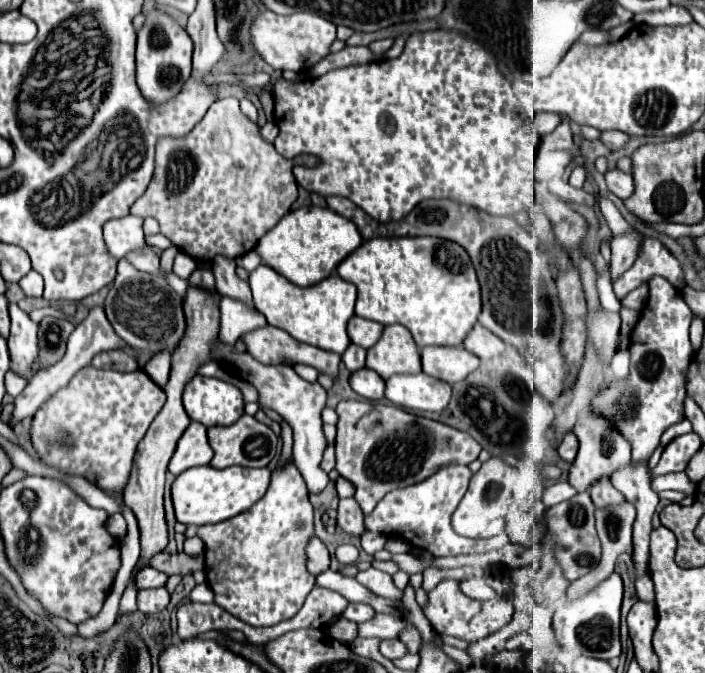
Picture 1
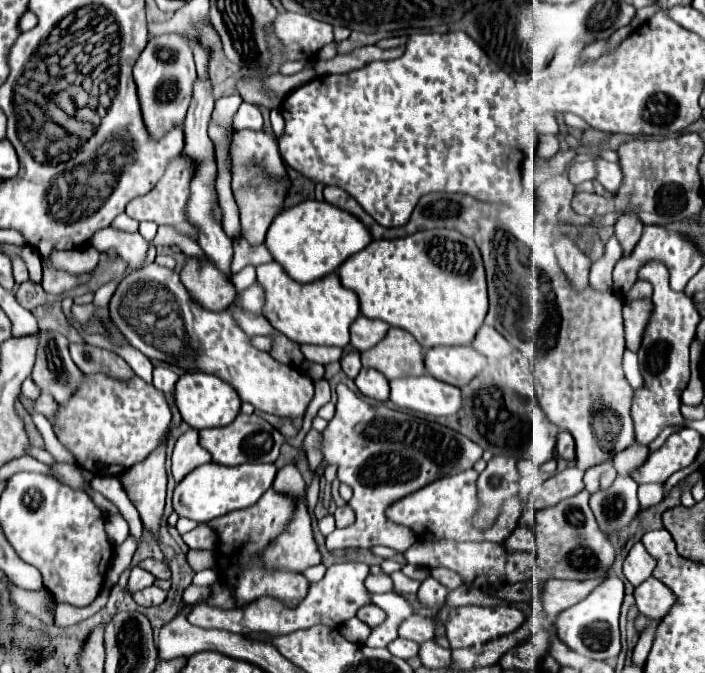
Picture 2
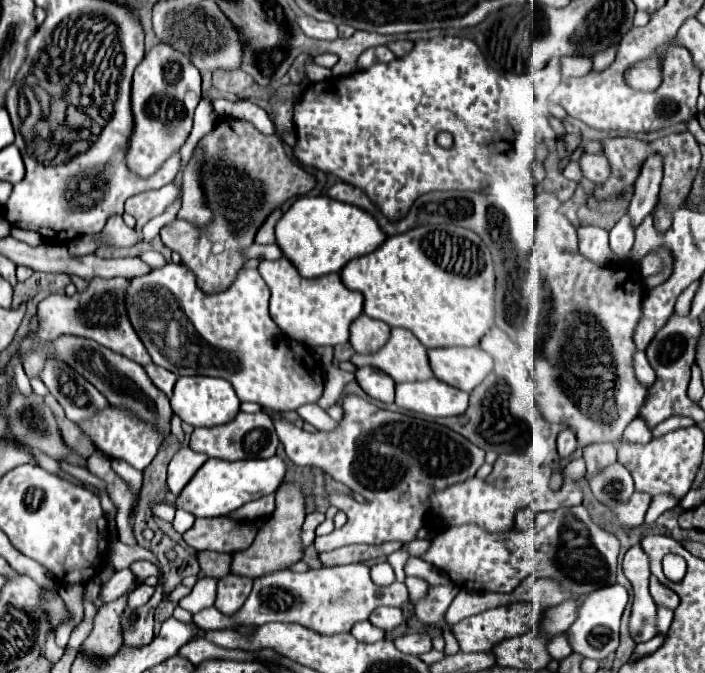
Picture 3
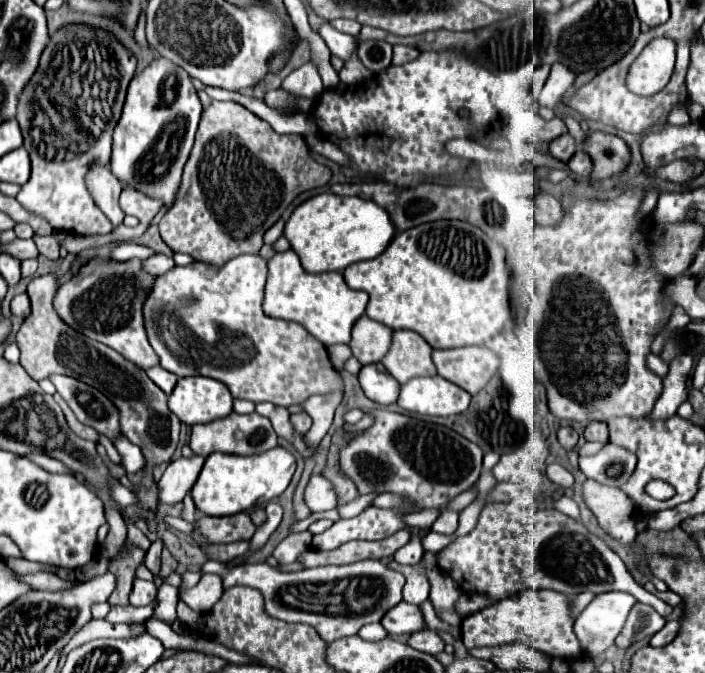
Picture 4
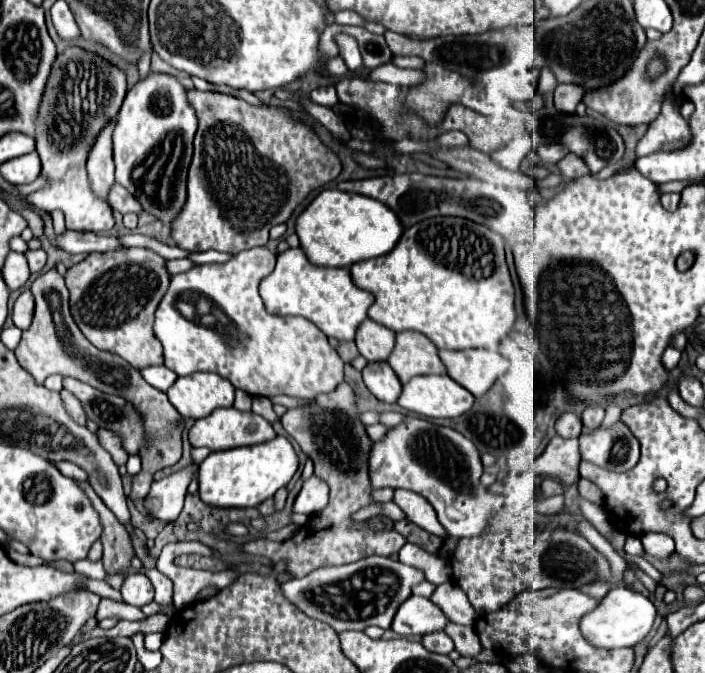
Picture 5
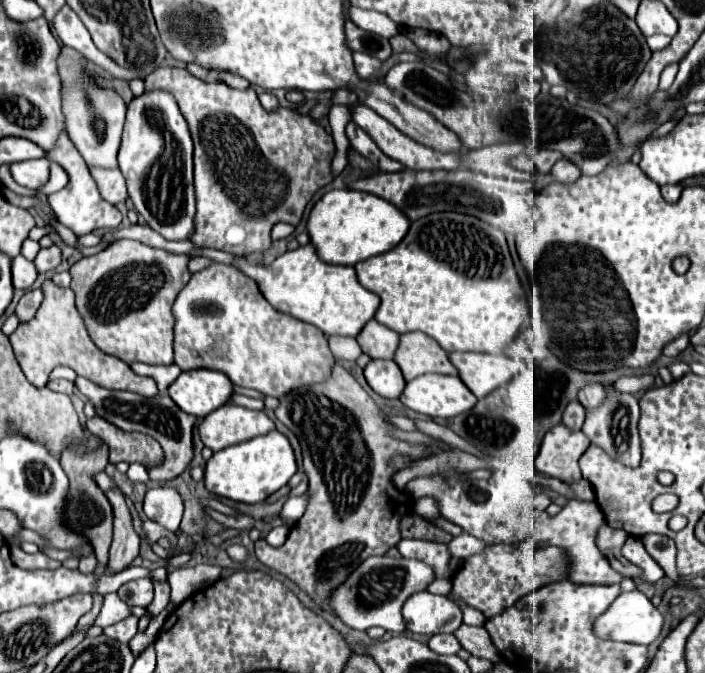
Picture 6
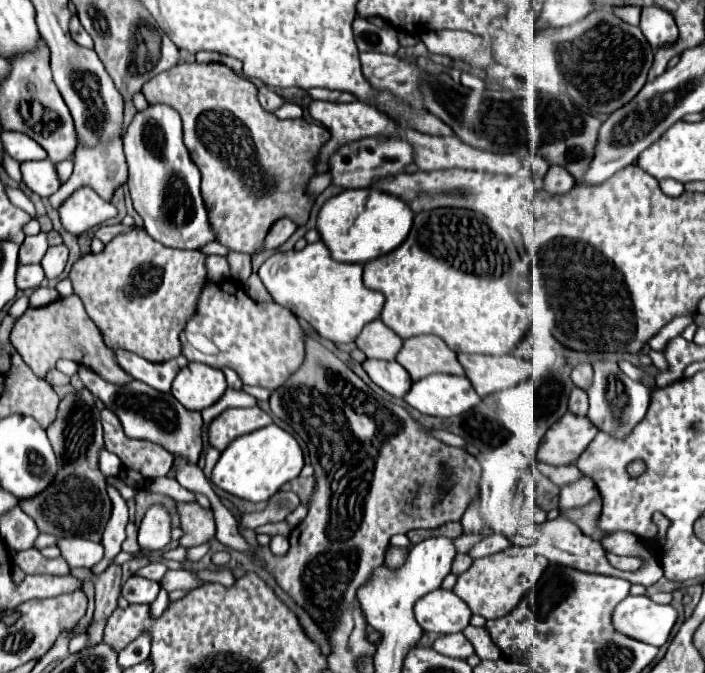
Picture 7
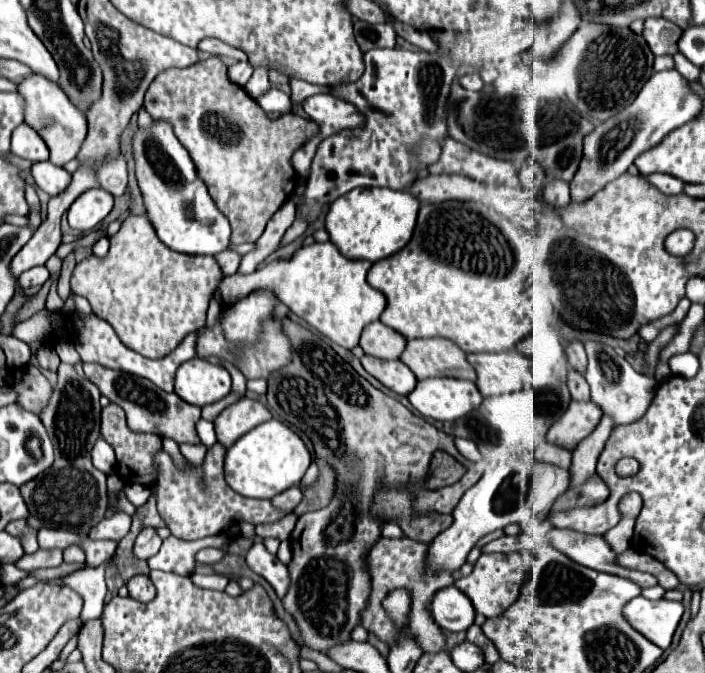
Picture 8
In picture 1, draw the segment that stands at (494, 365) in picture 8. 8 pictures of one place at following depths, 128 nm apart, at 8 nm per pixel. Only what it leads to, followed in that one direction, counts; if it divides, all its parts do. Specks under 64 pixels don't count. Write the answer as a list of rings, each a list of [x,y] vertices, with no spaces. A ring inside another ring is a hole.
[[[424,346],[419,348],[422,372],[444,380],[448,384],[456,384],[464,380],[470,372],[474,372],[480,364],[472,352],[460,346]]]

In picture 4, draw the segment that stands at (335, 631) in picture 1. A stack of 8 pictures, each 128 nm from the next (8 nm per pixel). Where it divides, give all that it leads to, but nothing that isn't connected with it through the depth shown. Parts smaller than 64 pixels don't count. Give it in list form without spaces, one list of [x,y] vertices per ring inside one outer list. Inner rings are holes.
[[[368,624],[364,628],[360,628],[358,636],[362,640],[370,640],[370,642],[378,642],[378,640],[384,640],[388,636],[388,632],[380,626],[380,624]]]

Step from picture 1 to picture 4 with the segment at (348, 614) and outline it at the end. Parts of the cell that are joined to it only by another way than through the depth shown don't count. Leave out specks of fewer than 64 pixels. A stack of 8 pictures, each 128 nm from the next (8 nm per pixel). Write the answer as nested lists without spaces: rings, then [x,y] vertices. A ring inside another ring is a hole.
[[[400,602],[396,608],[392,608],[388,614],[384,614],[384,620],[380,622],[388,634],[412,634],[424,628],[424,618],[418,606]]]

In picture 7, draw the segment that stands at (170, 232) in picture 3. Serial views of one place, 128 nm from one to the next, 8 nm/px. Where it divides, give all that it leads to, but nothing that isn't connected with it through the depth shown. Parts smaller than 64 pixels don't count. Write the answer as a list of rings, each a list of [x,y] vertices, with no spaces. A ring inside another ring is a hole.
[[[176,64],[168,72],[160,72],[142,86],[148,104],[170,104],[180,112],[184,122],[184,144],[202,174],[202,196],[208,208],[208,222],[218,234],[216,240],[234,252],[256,254],[262,250],[270,226],[280,218],[290,218],[294,224],[304,226],[314,204],[308,194],[308,182],[316,174],[316,156],[330,132],[320,124],[310,124],[304,118],[280,120],[266,112],[258,98],[256,86],[222,64]]]

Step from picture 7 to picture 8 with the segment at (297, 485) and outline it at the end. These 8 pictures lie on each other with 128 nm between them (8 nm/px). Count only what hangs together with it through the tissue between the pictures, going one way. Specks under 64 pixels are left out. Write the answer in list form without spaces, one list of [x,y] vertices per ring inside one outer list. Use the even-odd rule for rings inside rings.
[[[316,460],[316,462],[318,462],[318,468],[320,468],[318,480],[312,486],[298,484],[300,490],[302,490],[302,494],[304,494],[300,506],[294,510],[298,516],[302,516],[302,514],[306,514],[310,510],[324,508],[330,502],[332,494],[334,494],[334,482],[336,482],[334,470],[324,460]]]

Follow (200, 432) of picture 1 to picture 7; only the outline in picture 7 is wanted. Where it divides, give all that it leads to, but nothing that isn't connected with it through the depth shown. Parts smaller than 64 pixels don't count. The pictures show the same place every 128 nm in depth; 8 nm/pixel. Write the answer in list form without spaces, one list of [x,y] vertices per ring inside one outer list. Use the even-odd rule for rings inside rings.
[[[154,504],[142,518],[138,542],[144,552],[158,552],[170,544],[172,516],[162,504]]]

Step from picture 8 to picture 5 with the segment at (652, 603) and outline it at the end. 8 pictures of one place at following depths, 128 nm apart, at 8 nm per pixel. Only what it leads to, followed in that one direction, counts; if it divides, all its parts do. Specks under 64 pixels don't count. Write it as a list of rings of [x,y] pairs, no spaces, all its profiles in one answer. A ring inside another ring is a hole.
[[[612,588],[592,612],[582,616],[580,632],[596,648],[624,648],[638,644],[650,632],[654,618],[656,608],[650,602],[650,598],[642,596],[640,592],[632,592],[628,588]]]

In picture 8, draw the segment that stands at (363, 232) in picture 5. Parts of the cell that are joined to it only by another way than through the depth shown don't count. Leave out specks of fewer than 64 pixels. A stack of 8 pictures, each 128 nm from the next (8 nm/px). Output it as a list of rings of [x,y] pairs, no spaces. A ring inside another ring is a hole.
[[[356,188],[348,194],[340,196],[330,204],[326,214],[326,232],[346,258],[370,260],[376,262],[380,258],[388,258],[402,250],[416,224],[420,202],[410,196],[408,190],[390,190],[390,188]]]

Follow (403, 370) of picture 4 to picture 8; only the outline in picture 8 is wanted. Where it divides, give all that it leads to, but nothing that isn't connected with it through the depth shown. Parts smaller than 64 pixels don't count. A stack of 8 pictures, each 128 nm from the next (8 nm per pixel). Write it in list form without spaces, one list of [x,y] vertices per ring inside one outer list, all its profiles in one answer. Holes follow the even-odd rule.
[[[448,338],[410,340],[400,360],[414,372],[418,380],[430,376],[476,380],[476,372],[468,364],[466,354],[460,348],[456,348],[456,344]]]

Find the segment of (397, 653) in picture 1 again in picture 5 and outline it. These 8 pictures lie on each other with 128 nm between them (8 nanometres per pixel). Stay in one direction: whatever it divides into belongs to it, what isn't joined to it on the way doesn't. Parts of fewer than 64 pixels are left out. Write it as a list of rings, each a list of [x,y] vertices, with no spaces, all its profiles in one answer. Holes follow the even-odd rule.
[[[432,632],[432,634],[424,634],[420,644],[424,648],[428,648],[430,652],[436,654],[450,654],[454,650],[454,642],[444,634],[444,632]]]

